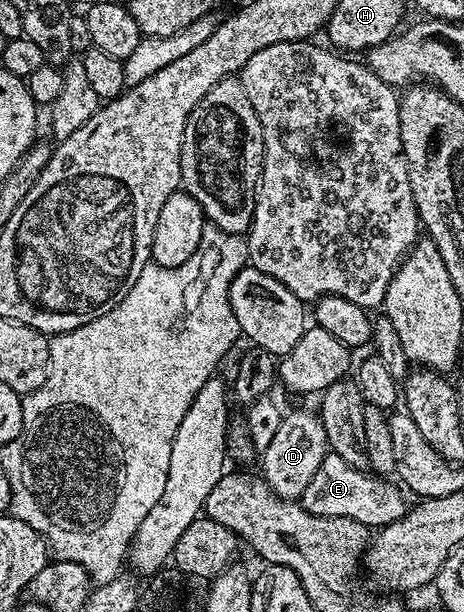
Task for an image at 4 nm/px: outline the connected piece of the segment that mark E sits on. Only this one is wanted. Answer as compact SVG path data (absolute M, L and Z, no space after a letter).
M330 451L325 454L323 463L319 463L319 471L315 471L315 479L307 483L307 491L303 491L299 503L311 515L355 519L370 527L390 525L407 512L407 504L405 505L406 494L402 486L397 483L392 485L389 481L392 480L351 467L351 463L343 463L339 455Z

